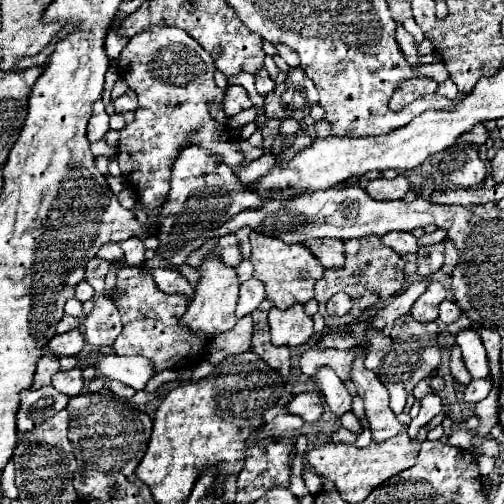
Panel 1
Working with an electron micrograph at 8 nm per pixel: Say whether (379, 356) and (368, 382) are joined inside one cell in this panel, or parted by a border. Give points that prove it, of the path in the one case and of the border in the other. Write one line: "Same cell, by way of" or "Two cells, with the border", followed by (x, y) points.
Two cells, with the border (365, 356), (366, 369), (372, 370), (376, 377), (389, 389), (389, 406), (397, 416)

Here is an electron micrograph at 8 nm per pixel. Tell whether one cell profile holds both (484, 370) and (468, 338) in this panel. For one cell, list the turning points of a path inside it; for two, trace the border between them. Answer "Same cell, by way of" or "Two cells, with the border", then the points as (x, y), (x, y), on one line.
Same cell, by way of (478, 354)

